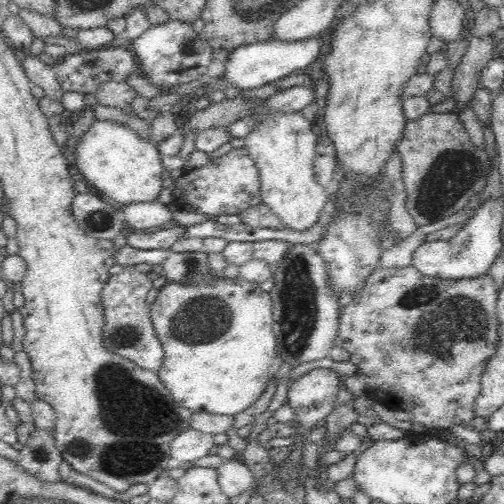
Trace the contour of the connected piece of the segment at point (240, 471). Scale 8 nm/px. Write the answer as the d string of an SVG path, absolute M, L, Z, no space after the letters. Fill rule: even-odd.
M224 460L222 465L216 468L216 471L222 494L229 499L243 494L255 480L251 470L238 460Z

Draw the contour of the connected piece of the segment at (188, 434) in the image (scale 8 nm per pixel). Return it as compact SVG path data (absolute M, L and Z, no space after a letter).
M193 428L184 430L172 440L169 446L169 457L180 462L197 462L205 457L214 446L213 436L198 432Z

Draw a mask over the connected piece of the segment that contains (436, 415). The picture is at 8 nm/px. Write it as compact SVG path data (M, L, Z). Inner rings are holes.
M410 265L404 268L376 268L364 281L363 287L355 292L355 295L348 296L344 303L344 310L341 310L340 325L336 344L348 352L350 362L357 366L366 380L366 393L375 398L385 406L395 410L407 410L412 414L412 422L420 422L428 429L449 429L454 425L470 425L476 418L474 413L474 402L480 396L482 388L482 374L486 370L488 360L496 354L496 344L500 340L498 335L501 323L497 314L496 285L488 274L478 278L466 278L466 280L442 280L441 278L429 278L424 276L416 267Z

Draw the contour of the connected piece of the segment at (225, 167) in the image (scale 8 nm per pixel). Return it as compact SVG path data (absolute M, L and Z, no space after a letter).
M245 146L211 158L201 168L175 174L175 183L176 188L172 190L173 203L178 210L184 212L220 217L238 215L263 204L260 195L260 172Z

